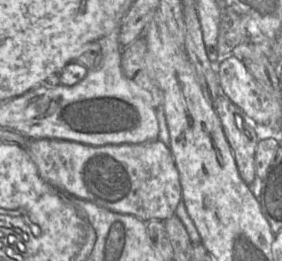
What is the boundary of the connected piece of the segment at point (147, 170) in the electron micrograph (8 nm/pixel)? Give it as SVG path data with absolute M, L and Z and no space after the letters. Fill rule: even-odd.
M30 139L23 145L37 167L39 176L48 184L101 207L131 214L143 221L166 220L175 215L182 199L179 172L168 145L159 140L140 144L87 145L80 142L59 139Z

